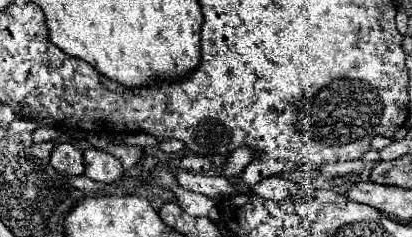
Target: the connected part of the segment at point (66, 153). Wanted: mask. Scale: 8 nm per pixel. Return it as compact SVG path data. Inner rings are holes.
M59 143L51 153L51 167L63 175L83 175L83 151L73 143Z

